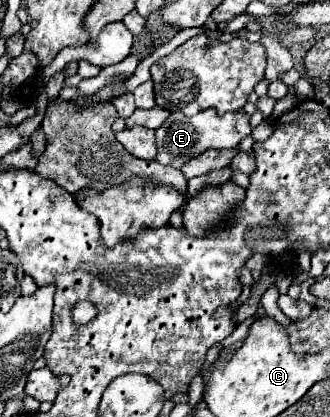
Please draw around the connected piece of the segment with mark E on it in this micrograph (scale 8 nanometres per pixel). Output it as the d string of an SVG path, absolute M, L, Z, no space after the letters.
M208 108L208 110L204 110L192 118L180 114L180 112L172 112L168 116L168 122L164 122L164 126L160 126L156 130L156 148L158 148L156 162L168 164L168 166L180 170L188 160L196 158L198 154L202 154L210 148L216 148L216 150L238 148L240 140L244 136L248 136L250 132L252 132L252 128L248 124L248 116L244 114L244 110L218 116L216 110Z

